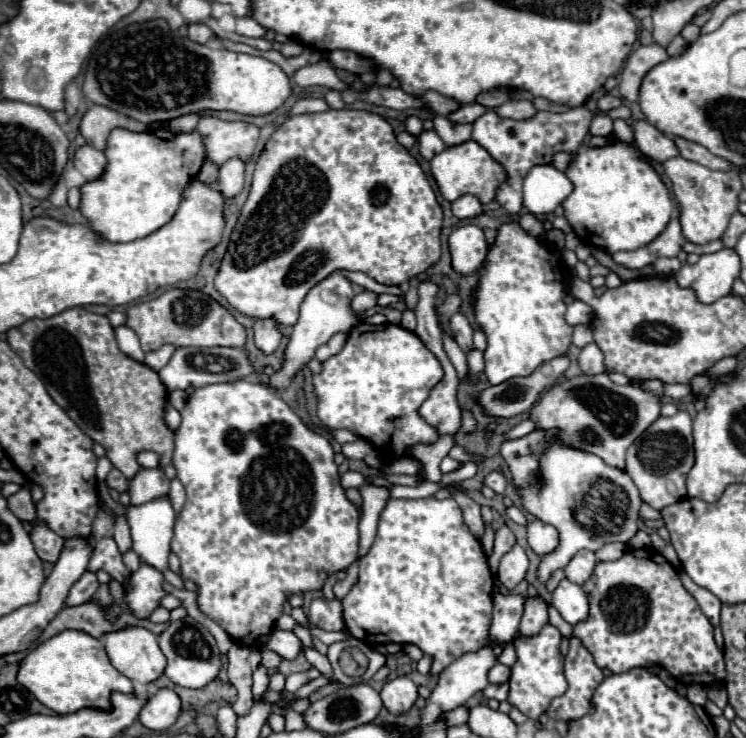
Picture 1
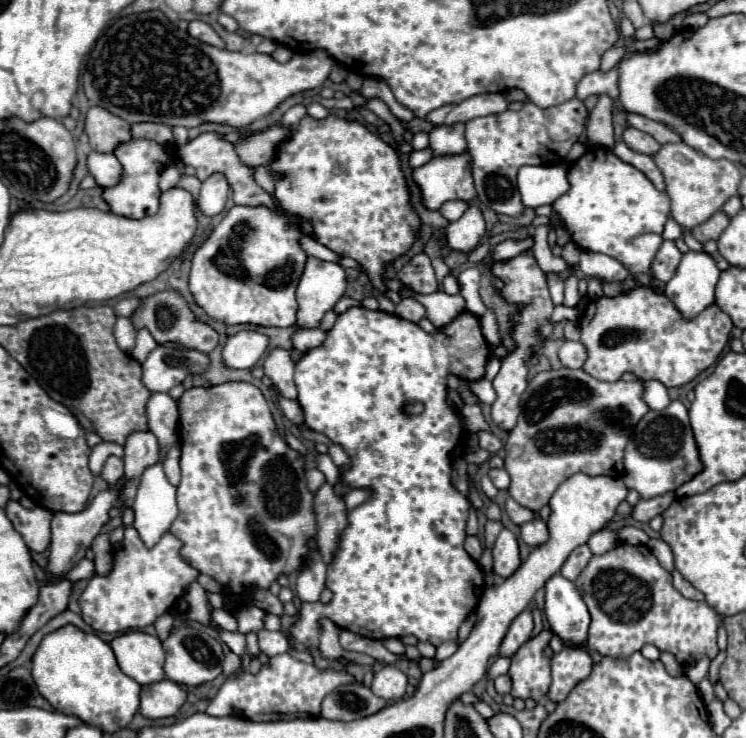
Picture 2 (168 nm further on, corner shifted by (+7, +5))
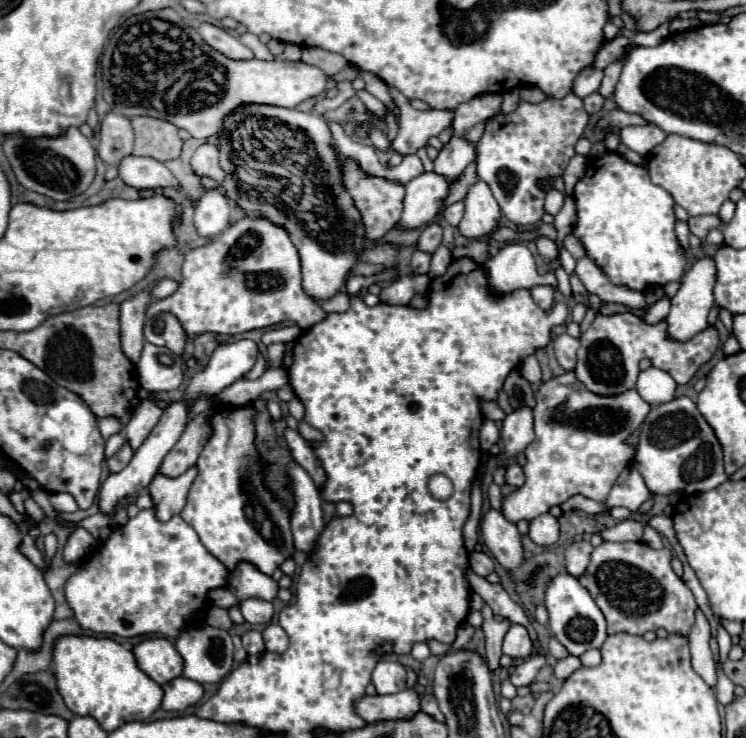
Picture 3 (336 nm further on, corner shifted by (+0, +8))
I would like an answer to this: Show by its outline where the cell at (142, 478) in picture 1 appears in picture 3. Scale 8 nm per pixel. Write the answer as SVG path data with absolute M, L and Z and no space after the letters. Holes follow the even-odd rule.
M141 400L139 406L135 406L135 414L131 414L131 420L125 426L125 436L133 450L137 450L143 444L143 440L159 422L161 414L163 410L153 400Z

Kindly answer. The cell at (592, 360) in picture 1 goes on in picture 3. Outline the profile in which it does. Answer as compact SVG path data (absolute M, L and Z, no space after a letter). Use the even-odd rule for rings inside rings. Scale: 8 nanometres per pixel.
M559 334L559 336L553 340L555 358L557 358L559 366L561 366L565 372L575 368L577 348L579 348L579 340L577 340L577 338L571 338L569 334Z

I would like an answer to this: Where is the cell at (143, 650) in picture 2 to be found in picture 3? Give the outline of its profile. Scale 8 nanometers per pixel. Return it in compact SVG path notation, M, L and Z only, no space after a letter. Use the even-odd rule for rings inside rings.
M149 638L133 648L139 668L157 684L167 684L183 674L183 658L167 638Z

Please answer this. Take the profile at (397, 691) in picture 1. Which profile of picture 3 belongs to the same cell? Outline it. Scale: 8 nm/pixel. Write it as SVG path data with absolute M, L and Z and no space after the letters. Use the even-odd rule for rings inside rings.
M381 660L371 678L377 694L395 694L407 688L407 670L397 660Z

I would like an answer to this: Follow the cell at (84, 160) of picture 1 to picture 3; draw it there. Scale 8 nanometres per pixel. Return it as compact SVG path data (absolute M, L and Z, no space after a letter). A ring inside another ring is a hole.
M137 156L123 158L123 162L119 164L119 178L123 178L123 182L133 188L141 186L141 190L181 188L177 178L165 168L165 164L153 158L137 158Z

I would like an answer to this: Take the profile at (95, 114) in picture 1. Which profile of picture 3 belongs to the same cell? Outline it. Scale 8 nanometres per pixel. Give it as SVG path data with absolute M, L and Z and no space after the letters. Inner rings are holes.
M109 112L101 122L101 142L99 142L99 158L107 164L117 166L125 156L133 152L133 128L129 118Z

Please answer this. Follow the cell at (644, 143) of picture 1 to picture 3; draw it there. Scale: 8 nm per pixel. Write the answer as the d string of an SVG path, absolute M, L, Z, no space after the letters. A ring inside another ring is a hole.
M647 124L647 126L625 126L619 132L619 136L627 148L645 156L649 150L653 150L657 144L661 144L667 134L659 126Z

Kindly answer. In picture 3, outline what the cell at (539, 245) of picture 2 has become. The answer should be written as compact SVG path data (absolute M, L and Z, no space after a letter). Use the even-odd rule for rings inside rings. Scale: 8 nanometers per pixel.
M575 154L575 156L569 160L569 166L567 166L565 174L563 174L563 182L565 182L565 186L567 186L565 194L571 194L571 192L573 192L575 182L585 174L585 164L587 164L587 158L585 158L585 156L579 156L579 154Z

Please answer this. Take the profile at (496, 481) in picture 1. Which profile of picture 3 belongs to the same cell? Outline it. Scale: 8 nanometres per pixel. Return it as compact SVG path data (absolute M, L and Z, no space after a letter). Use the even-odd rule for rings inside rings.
M511 462L511 464L507 466L505 478L507 478L507 484L511 484L511 486L523 486L523 482L525 482L523 468L521 468L517 462Z

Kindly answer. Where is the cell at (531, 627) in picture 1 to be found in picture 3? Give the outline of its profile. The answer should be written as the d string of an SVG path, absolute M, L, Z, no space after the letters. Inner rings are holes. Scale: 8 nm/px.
M511 624L509 632L505 634L503 640L503 654L511 656L511 658L529 658L531 656L531 638L527 634L527 630L519 624Z

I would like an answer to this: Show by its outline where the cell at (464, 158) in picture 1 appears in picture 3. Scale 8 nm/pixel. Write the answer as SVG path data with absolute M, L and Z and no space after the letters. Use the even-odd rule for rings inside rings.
M425 172L405 184L403 214L395 228L415 230L433 222L441 210L441 202L447 196L449 182L435 172Z

